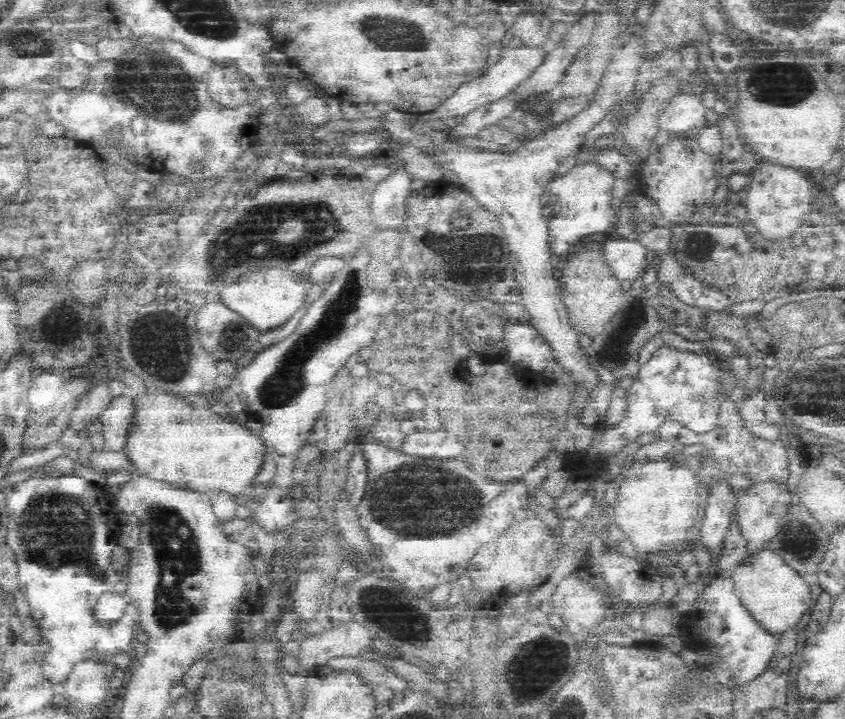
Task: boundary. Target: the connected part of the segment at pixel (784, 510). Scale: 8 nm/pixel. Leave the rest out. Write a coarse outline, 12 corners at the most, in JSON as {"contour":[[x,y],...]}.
{"contour":[[752,483],[734,521],[749,556],[767,548],[790,510],[786,484]]}

